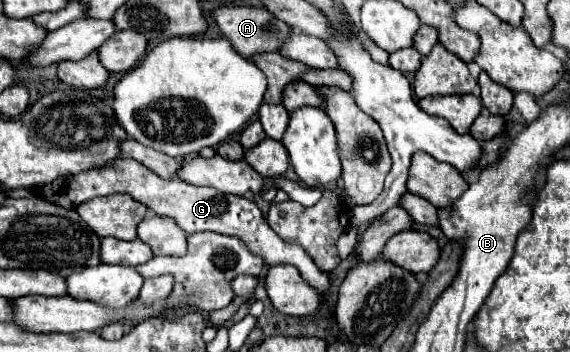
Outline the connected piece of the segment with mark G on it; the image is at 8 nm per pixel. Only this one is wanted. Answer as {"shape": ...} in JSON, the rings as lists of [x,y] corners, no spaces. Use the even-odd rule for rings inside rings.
{"shape":[[[121,156],[115,158],[113,162],[103,164],[103,166],[95,166],[91,170],[53,180],[51,184],[37,186],[37,194],[43,200],[47,200],[51,204],[57,204],[57,206],[63,206],[67,210],[75,210],[81,202],[87,202],[91,198],[105,196],[105,194],[119,194],[119,192],[129,194],[133,200],[141,202],[143,206],[153,210],[157,216],[173,218],[181,226],[181,230],[185,230],[185,234],[217,232],[217,234],[225,234],[225,236],[237,236],[237,238],[241,238],[241,242],[245,242],[245,246],[253,254],[261,256],[265,264],[269,264],[269,266],[279,264],[279,262],[293,264],[299,270],[299,274],[303,276],[303,280],[321,294],[323,304],[327,306],[327,294],[329,294],[329,288],[331,288],[329,274],[319,270],[315,266],[313,258],[309,258],[309,254],[305,254],[305,250],[301,250],[301,246],[297,246],[293,242],[283,242],[283,238],[279,238],[269,228],[269,224],[263,218],[257,204],[249,198],[223,194],[223,192],[213,190],[213,188],[193,186],[193,184],[187,184],[179,178],[163,180],[155,172],[151,172],[149,168],[139,164],[137,160],[121,158]]]}

